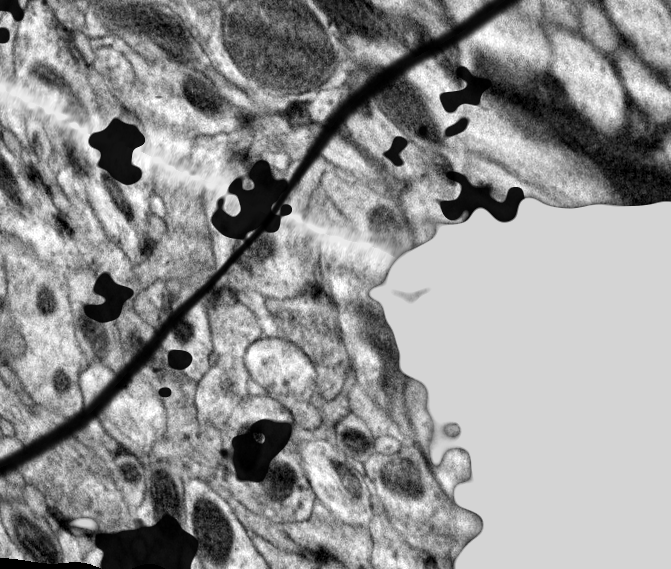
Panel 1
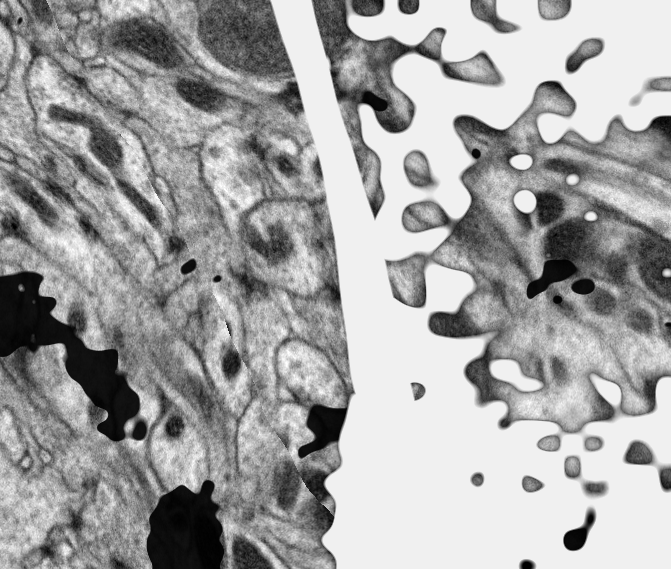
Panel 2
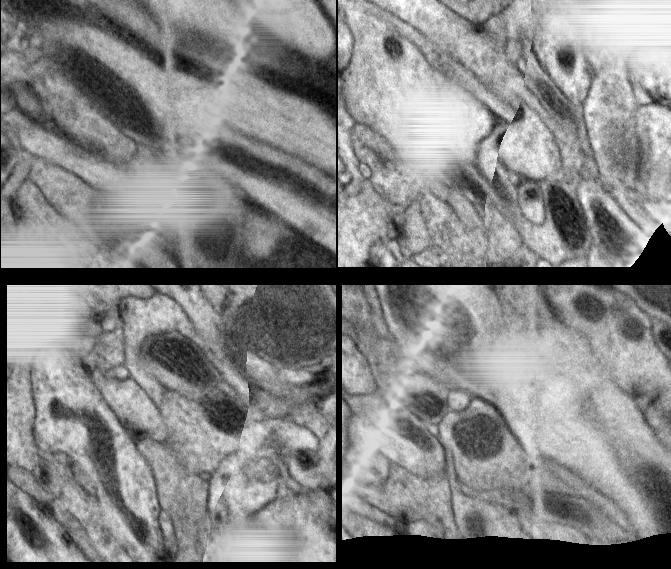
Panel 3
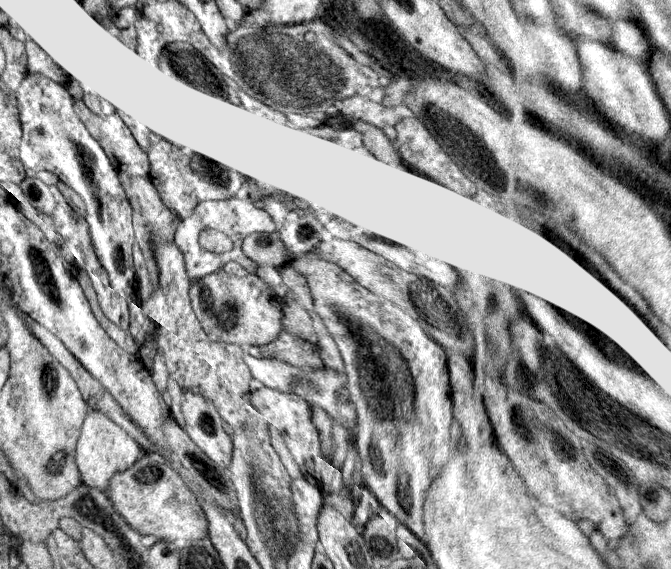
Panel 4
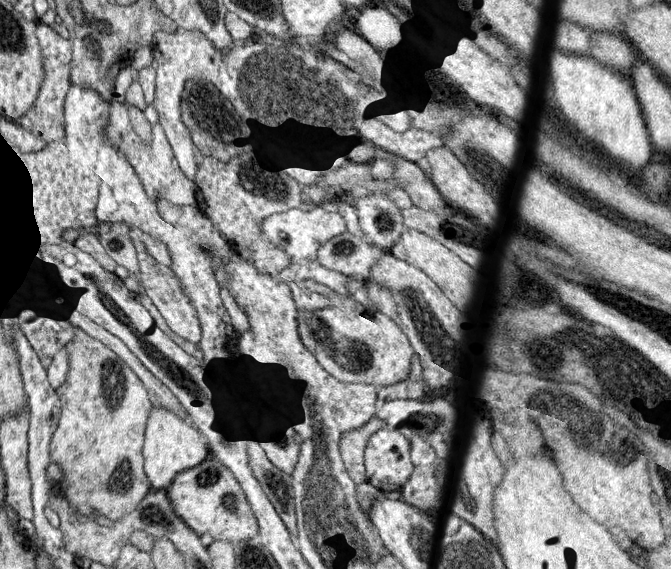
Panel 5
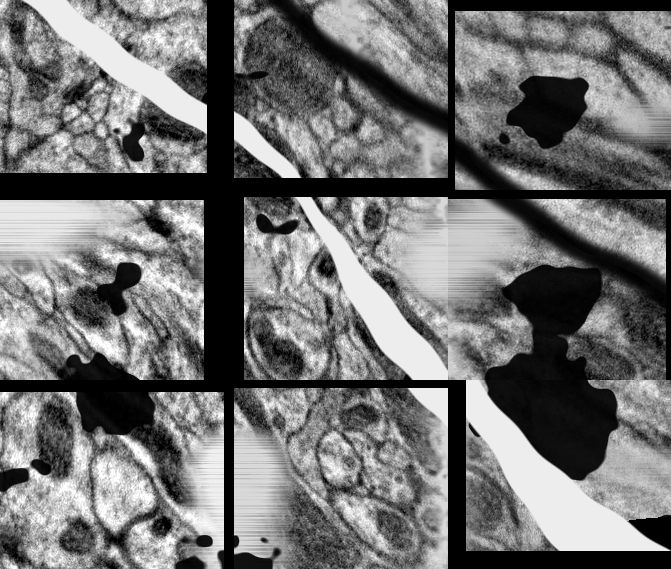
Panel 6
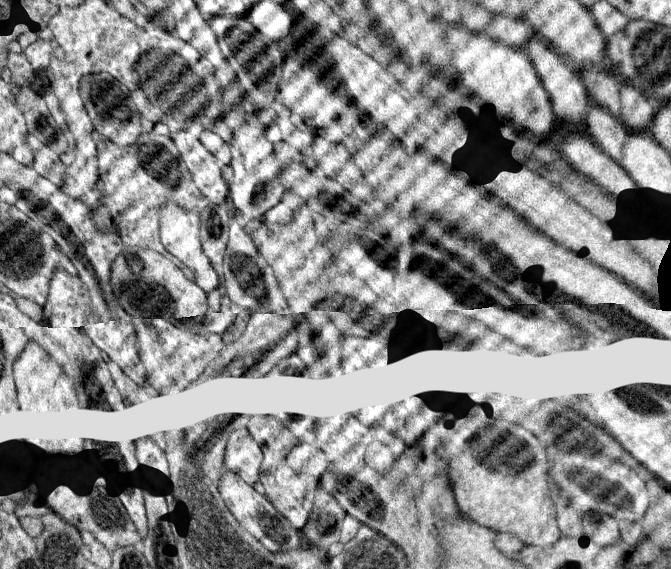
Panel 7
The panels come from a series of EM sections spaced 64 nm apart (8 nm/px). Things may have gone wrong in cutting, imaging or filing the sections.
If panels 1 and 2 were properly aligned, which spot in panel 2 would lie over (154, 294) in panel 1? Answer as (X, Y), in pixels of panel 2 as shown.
(184, 296)

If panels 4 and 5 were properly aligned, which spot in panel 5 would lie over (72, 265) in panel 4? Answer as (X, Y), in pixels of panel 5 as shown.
(127, 285)

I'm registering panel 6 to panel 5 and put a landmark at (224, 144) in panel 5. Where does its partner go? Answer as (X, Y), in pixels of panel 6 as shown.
(186, 138)

